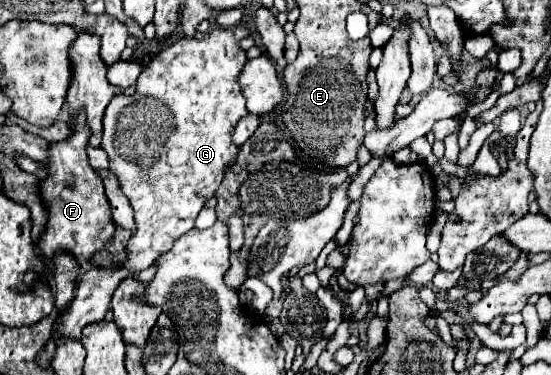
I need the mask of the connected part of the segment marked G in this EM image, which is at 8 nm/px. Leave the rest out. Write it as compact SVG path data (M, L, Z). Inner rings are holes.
M237 24L231 28L211 28L203 40L187 40L181 38L161 50L153 62L141 72L137 80L137 90L133 96L115 96L105 110L105 132L103 132L103 150L109 156L111 170L121 182L123 194L129 198L131 208L135 210L137 230L125 244L125 260L113 262L109 268L95 266L83 272L75 300L65 312L59 312L55 318L55 328L65 338L81 338L81 330L87 324L99 322L105 318L109 310L109 302L117 286L125 278L137 276L141 270L149 268L179 234L185 234L195 226L195 218L199 210L205 206L209 198L215 196L223 174L231 168L239 148L231 142L231 130L241 118L248 114L245 98L241 94L241 86L237 82L243 66L247 64L245 50L239 46L243 38L251 32L245 24Z

